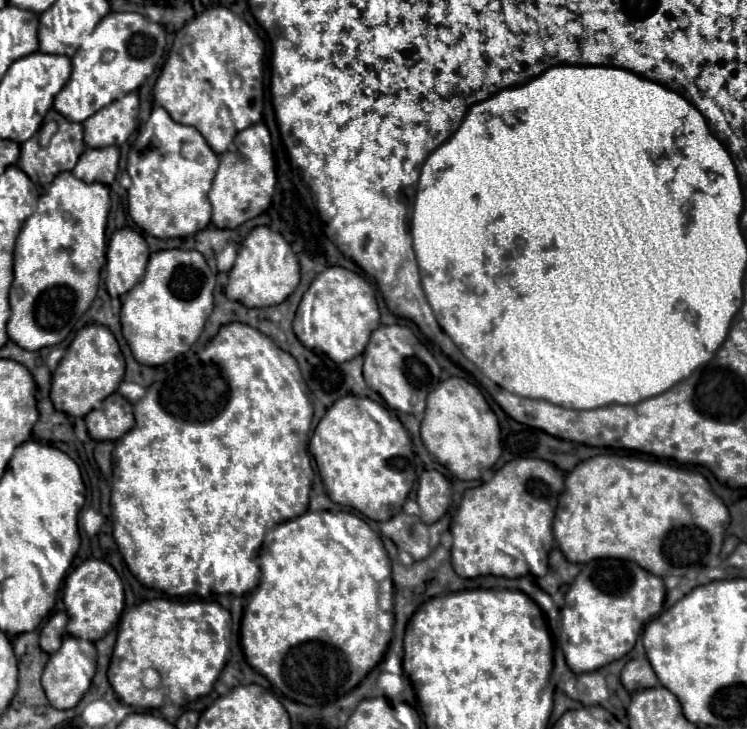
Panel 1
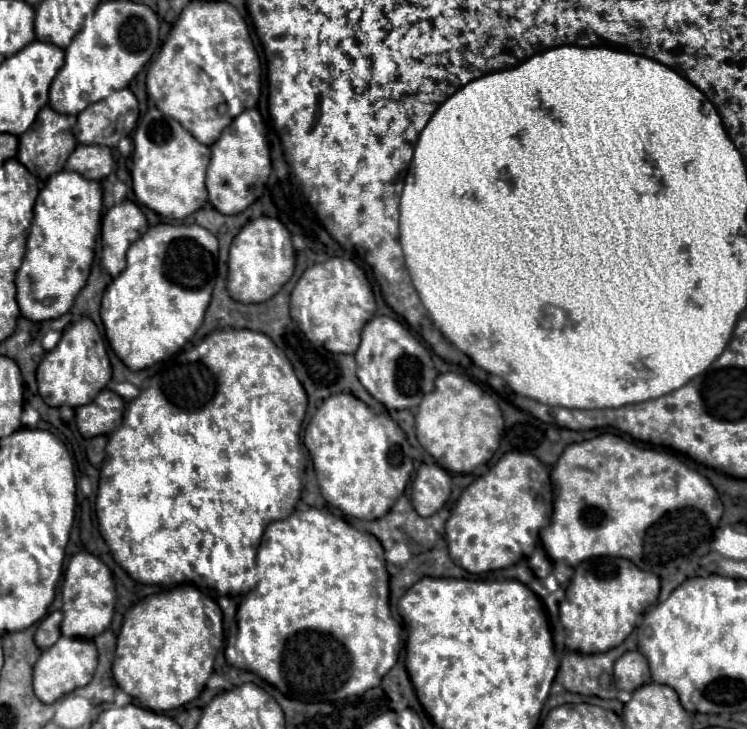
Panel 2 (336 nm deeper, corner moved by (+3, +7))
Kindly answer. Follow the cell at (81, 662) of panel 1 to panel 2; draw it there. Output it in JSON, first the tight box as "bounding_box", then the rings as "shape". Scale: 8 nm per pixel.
{"bounding_box":[33,637,97,703],"shape":[[[61,637],[53,647],[45,649],[35,663],[33,669],[33,689],[39,701],[43,703],[55,703],[63,695],[71,693],[77,687],[85,687],[95,673],[97,667],[97,647],[89,639],[71,639],[71,637]]]}

